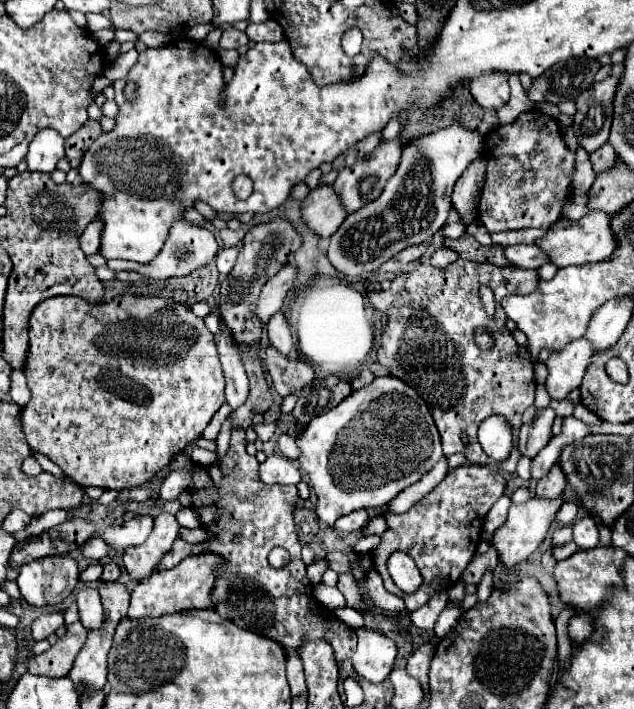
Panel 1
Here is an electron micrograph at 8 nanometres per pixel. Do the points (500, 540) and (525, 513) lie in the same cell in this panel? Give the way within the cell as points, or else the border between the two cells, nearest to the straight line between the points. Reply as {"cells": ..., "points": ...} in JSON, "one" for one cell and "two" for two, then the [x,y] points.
{"cells":"one","points":[[513,535]]}

